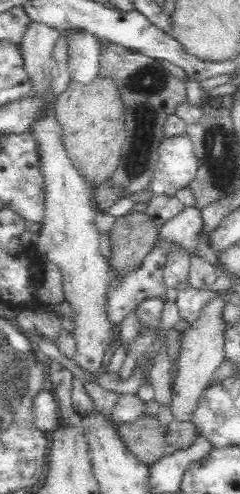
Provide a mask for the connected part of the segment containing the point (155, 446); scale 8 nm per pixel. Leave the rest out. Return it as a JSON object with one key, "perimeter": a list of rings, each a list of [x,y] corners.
{"perimeter":[[[142,414],[132,422],[119,424],[118,433],[131,455],[144,464],[154,464],[171,451],[164,438],[163,425],[158,418],[148,414]]]}

